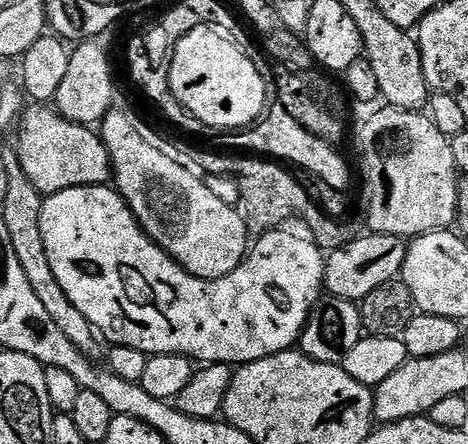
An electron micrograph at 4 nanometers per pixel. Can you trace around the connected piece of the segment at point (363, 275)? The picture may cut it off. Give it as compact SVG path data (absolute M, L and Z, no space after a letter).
M366 233L363 239L354 239L343 247L338 247L334 252L329 252L326 260L326 282L325 290L335 299L353 299L360 301L372 293L372 289L380 289L380 285L393 283L401 276L402 266L406 260L407 244L399 239L397 235L376 235Z

